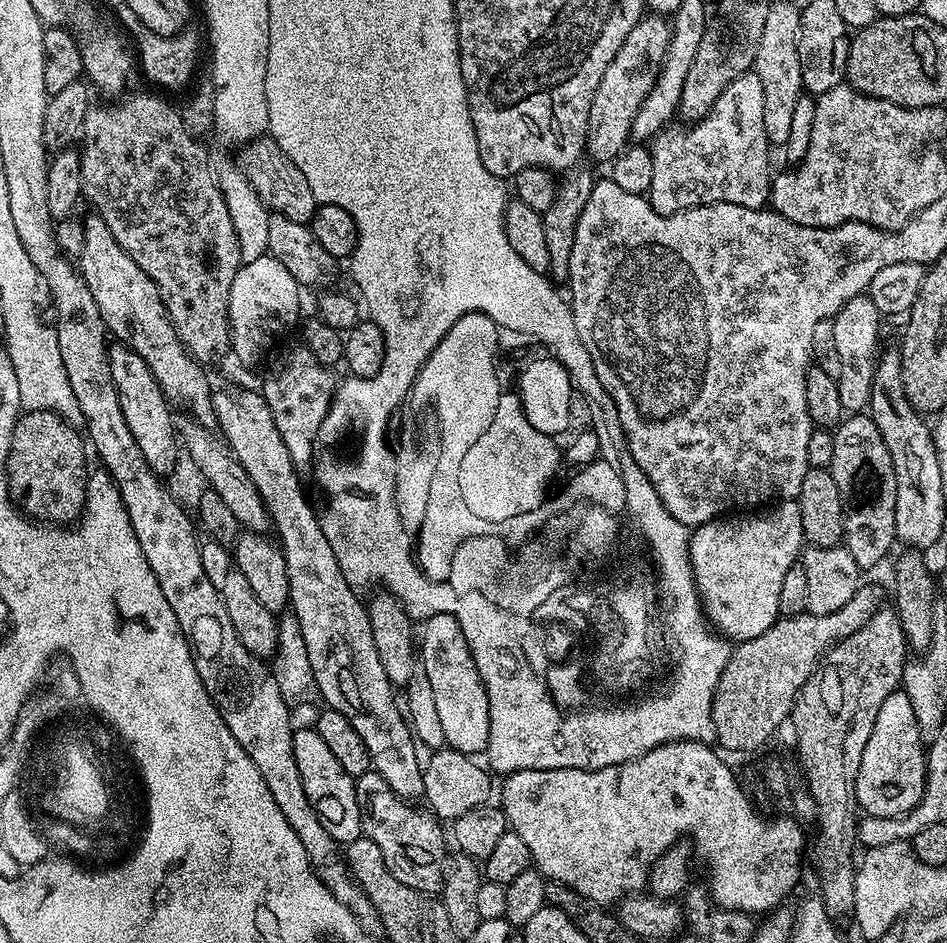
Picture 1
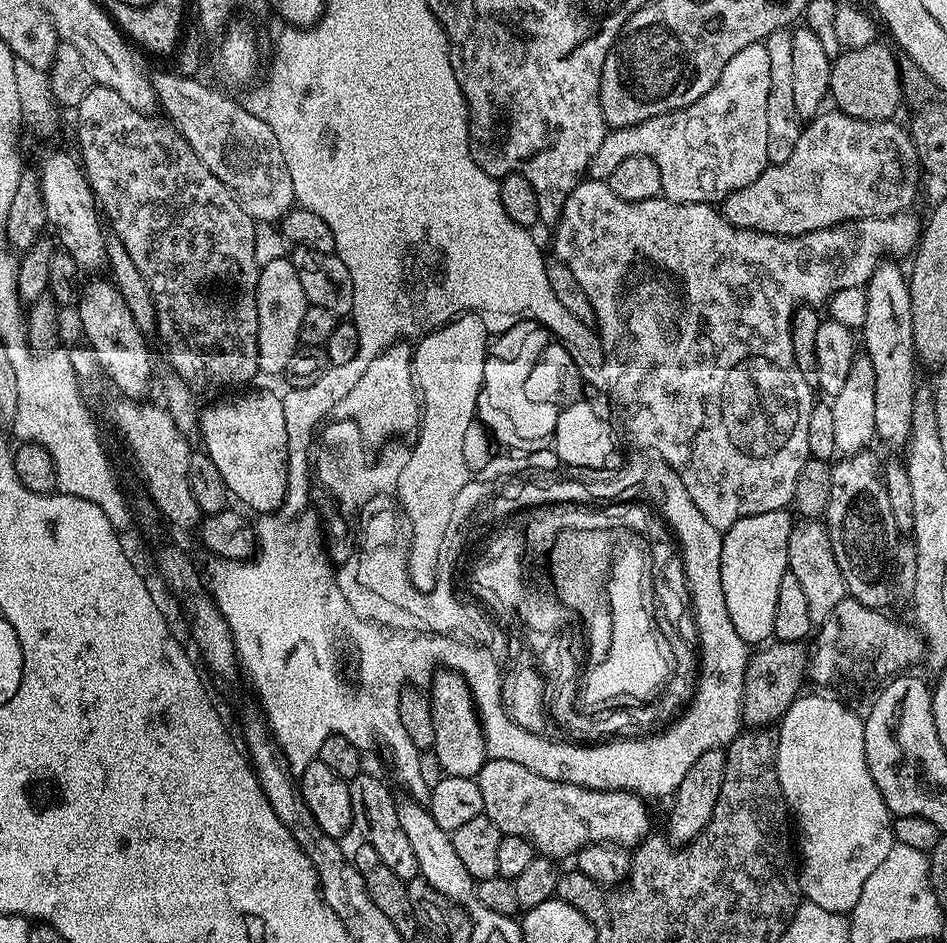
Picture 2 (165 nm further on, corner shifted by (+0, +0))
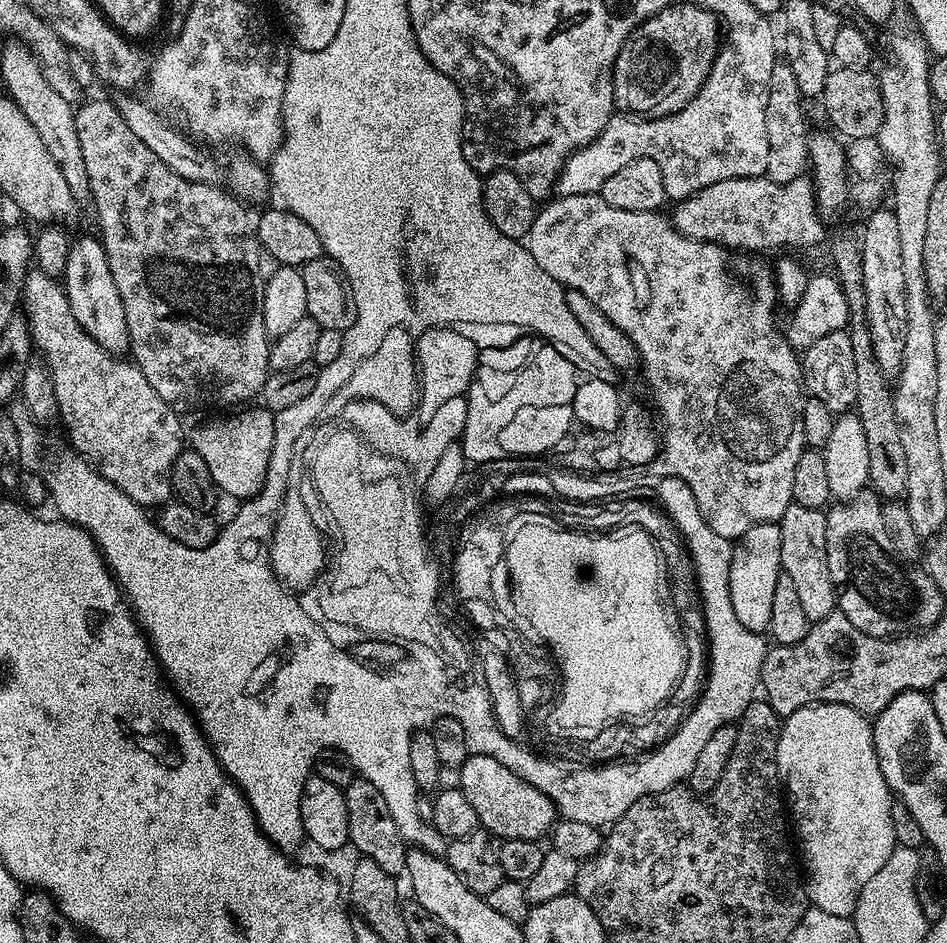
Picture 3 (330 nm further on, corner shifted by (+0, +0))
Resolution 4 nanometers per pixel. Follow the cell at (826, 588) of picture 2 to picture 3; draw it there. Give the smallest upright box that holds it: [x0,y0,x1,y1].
[779,503,837,625]

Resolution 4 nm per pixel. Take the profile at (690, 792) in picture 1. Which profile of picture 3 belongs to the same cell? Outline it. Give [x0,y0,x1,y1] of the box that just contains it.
[458,755,554,841]

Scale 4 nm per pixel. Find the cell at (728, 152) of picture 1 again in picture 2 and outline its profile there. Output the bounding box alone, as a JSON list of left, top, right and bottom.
[604,42,770,205]

